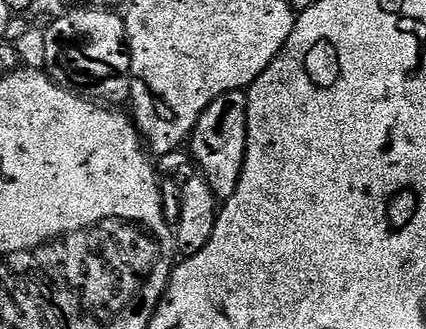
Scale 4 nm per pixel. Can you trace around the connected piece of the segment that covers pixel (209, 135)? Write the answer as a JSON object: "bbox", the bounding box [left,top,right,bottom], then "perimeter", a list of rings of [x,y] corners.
{"bbox":[190,91,249,200],"perimeter":[[[244,91],[222,93],[202,112],[198,125],[190,136],[191,158],[200,169],[201,175],[210,185],[217,200],[229,199],[238,189],[238,177],[242,177],[242,165],[246,157],[248,140],[249,96]]]}

